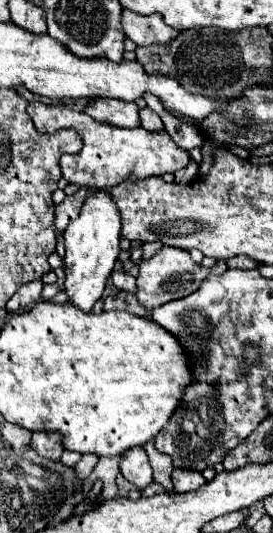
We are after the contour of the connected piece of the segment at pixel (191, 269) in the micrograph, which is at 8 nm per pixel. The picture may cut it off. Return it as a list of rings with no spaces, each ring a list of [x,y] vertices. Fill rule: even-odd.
[[[164,246],[150,260],[142,260],[138,266],[140,266],[140,274],[136,278],[136,286],[138,286],[136,298],[148,312],[152,312],[154,308],[162,306],[166,302],[172,302],[172,300],[178,300],[178,298],[184,298],[184,296],[192,294],[194,290],[200,288],[200,284],[206,280],[206,276],[222,274],[222,272],[228,270],[224,260],[218,260],[212,268],[204,268],[202,264],[196,264],[186,250],[168,248],[168,246]]]

